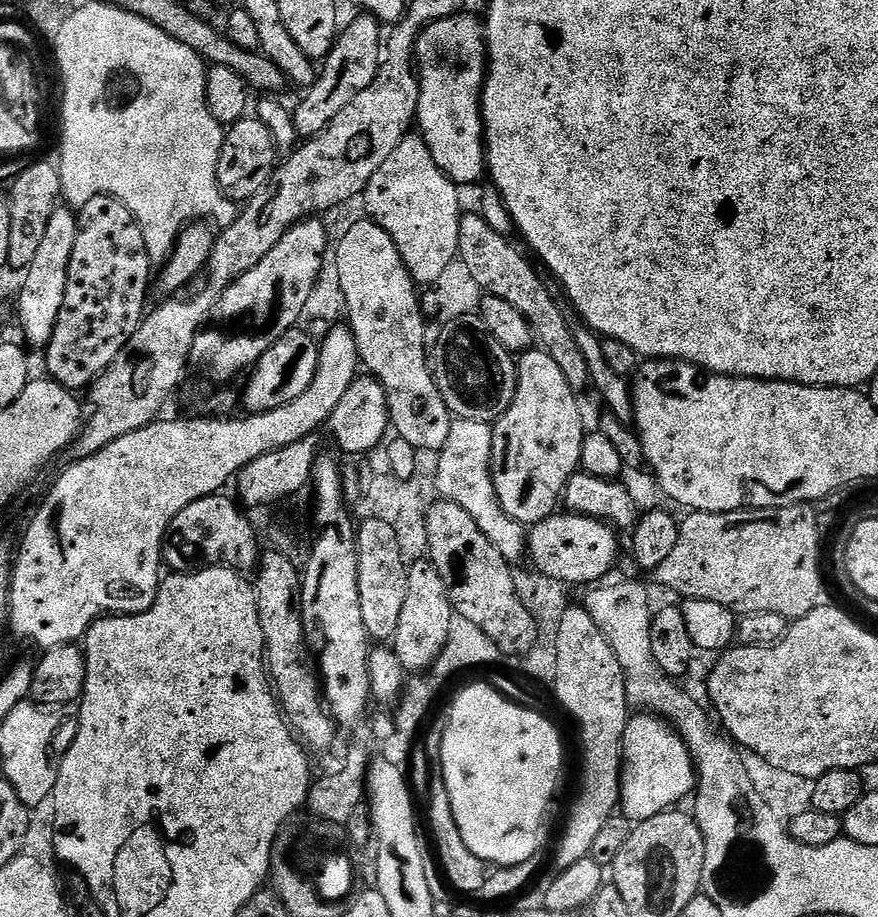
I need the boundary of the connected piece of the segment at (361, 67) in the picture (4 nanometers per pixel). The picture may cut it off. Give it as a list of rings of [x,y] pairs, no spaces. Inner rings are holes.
[[[360,14],[357,20],[352,20],[343,25],[342,31],[337,35],[330,54],[325,56],[322,67],[319,69],[316,82],[303,93],[304,101],[295,105],[292,117],[296,127],[296,135],[300,138],[317,136],[370,82],[374,82],[374,74],[378,74],[380,65],[380,49],[382,47],[382,25],[375,16]]]

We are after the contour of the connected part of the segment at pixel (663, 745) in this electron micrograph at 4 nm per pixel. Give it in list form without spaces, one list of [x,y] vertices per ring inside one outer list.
[[[655,714],[633,715],[624,735],[619,811],[633,822],[649,820],[675,809],[679,800],[689,799],[695,787],[696,766],[679,732]]]

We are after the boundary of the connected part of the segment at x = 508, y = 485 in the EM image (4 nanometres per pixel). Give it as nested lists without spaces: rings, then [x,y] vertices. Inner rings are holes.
[[[533,346],[527,352],[519,353],[518,359],[516,360],[516,393],[514,394],[514,402],[510,402],[510,410],[506,410],[506,414],[502,414],[500,419],[495,421],[492,430],[492,481],[500,499],[500,505],[506,510],[506,514],[510,514],[510,518],[514,518],[519,524],[531,526],[553,515],[561,503],[570,478],[576,475],[580,468],[582,442],[586,435],[586,427],[584,428],[584,416],[580,413],[580,404],[576,400],[579,400],[578,393],[572,389],[570,382],[566,382],[562,370],[555,364],[554,358],[550,358],[550,354],[546,354],[543,348]]]

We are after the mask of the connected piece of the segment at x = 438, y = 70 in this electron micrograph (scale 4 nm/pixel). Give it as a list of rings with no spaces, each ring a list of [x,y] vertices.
[[[468,15],[433,20],[420,31],[414,45],[414,67],[420,78],[418,132],[434,162],[457,186],[476,184],[486,176],[480,99],[488,76],[488,41],[484,39],[483,23]]]

